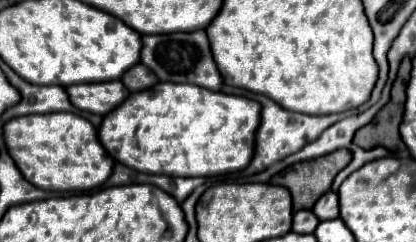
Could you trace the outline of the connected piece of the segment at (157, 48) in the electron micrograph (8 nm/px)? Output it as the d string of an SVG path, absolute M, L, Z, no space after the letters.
M205 30L143 36L141 40L143 40L141 64L151 68L161 82L187 82L187 84L197 84L207 90L221 90L223 80L213 62Z

